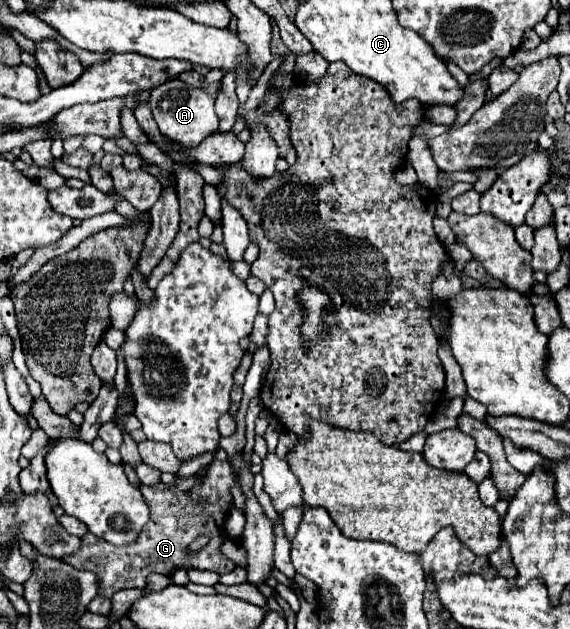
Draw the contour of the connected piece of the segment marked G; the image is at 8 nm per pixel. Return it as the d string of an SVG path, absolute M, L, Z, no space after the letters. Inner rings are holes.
M214 460L206 470L202 470L202 478L198 474L190 478L180 478L176 476L174 486L166 484L156 484L156 486L140 486L146 502L150 504L150 522L142 530L138 542L134 546L110 546L108 542L102 542L100 538L94 538L94 534L82 536L82 546L62 558L62 562L70 564L76 570L88 570L98 576L98 594L104 598L112 598L114 592L118 590L128 590L128 588L146 588L146 578L152 572L172 576L176 570L214 570L216 574L228 574L236 568L236 562L226 558L220 552L220 546L226 540L232 540L240 544L240 538L232 538L224 524L226 524L226 512L230 510L232 504L232 492L230 488L234 486L234 472L228 464L228 460L220 462ZM196 536L208 536L210 542L198 550L192 552L188 544Z

